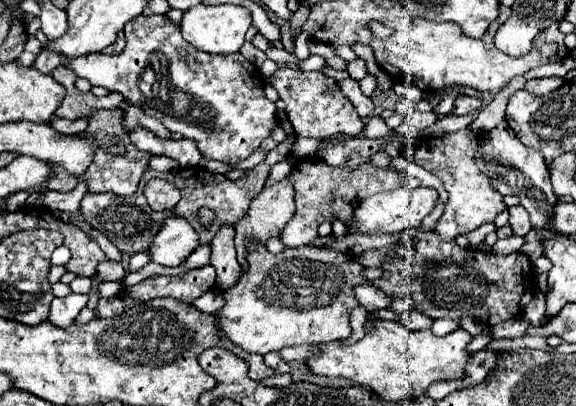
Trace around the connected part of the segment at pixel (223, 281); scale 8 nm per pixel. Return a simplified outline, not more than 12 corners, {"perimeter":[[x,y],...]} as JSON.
{"perimeter":[[223,225],[211,241],[211,265],[221,291],[241,275],[233,225]]}

